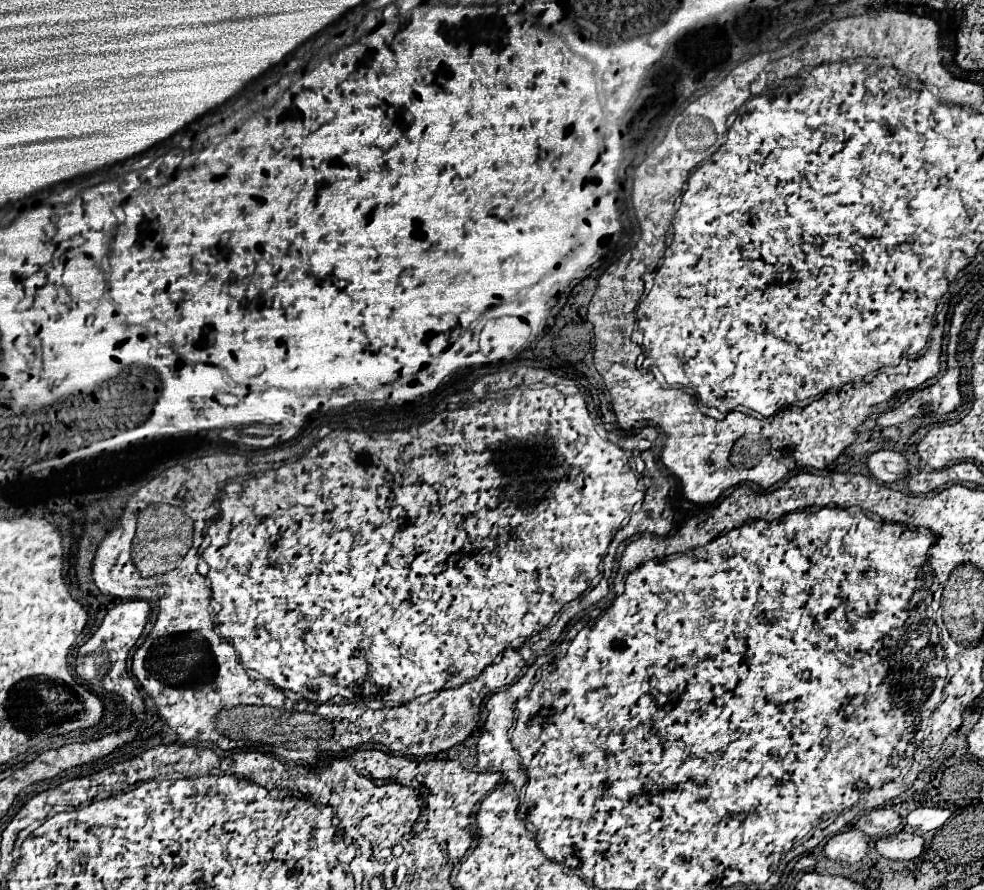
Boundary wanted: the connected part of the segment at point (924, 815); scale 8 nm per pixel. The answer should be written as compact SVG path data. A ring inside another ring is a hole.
M917 808L913 812L909 812L905 818L903 818L903 824L915 832L915 834L925 834L933 828L939 828L945 824L945 820L951 816L953 812L951 810L945 810L945 808Z

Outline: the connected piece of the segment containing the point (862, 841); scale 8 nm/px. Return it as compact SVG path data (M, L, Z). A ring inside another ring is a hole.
M849 828L827 840L827 844L823 846L823 856L845 864L861 862L867 854L867 844L869 844L869 836L865 836L861 830Z

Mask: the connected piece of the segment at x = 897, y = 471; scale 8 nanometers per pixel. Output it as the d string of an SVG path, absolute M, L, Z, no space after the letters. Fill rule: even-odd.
M879 450L867 456L867 468L879 482L895 482L907 474L907 460L897 452Z

